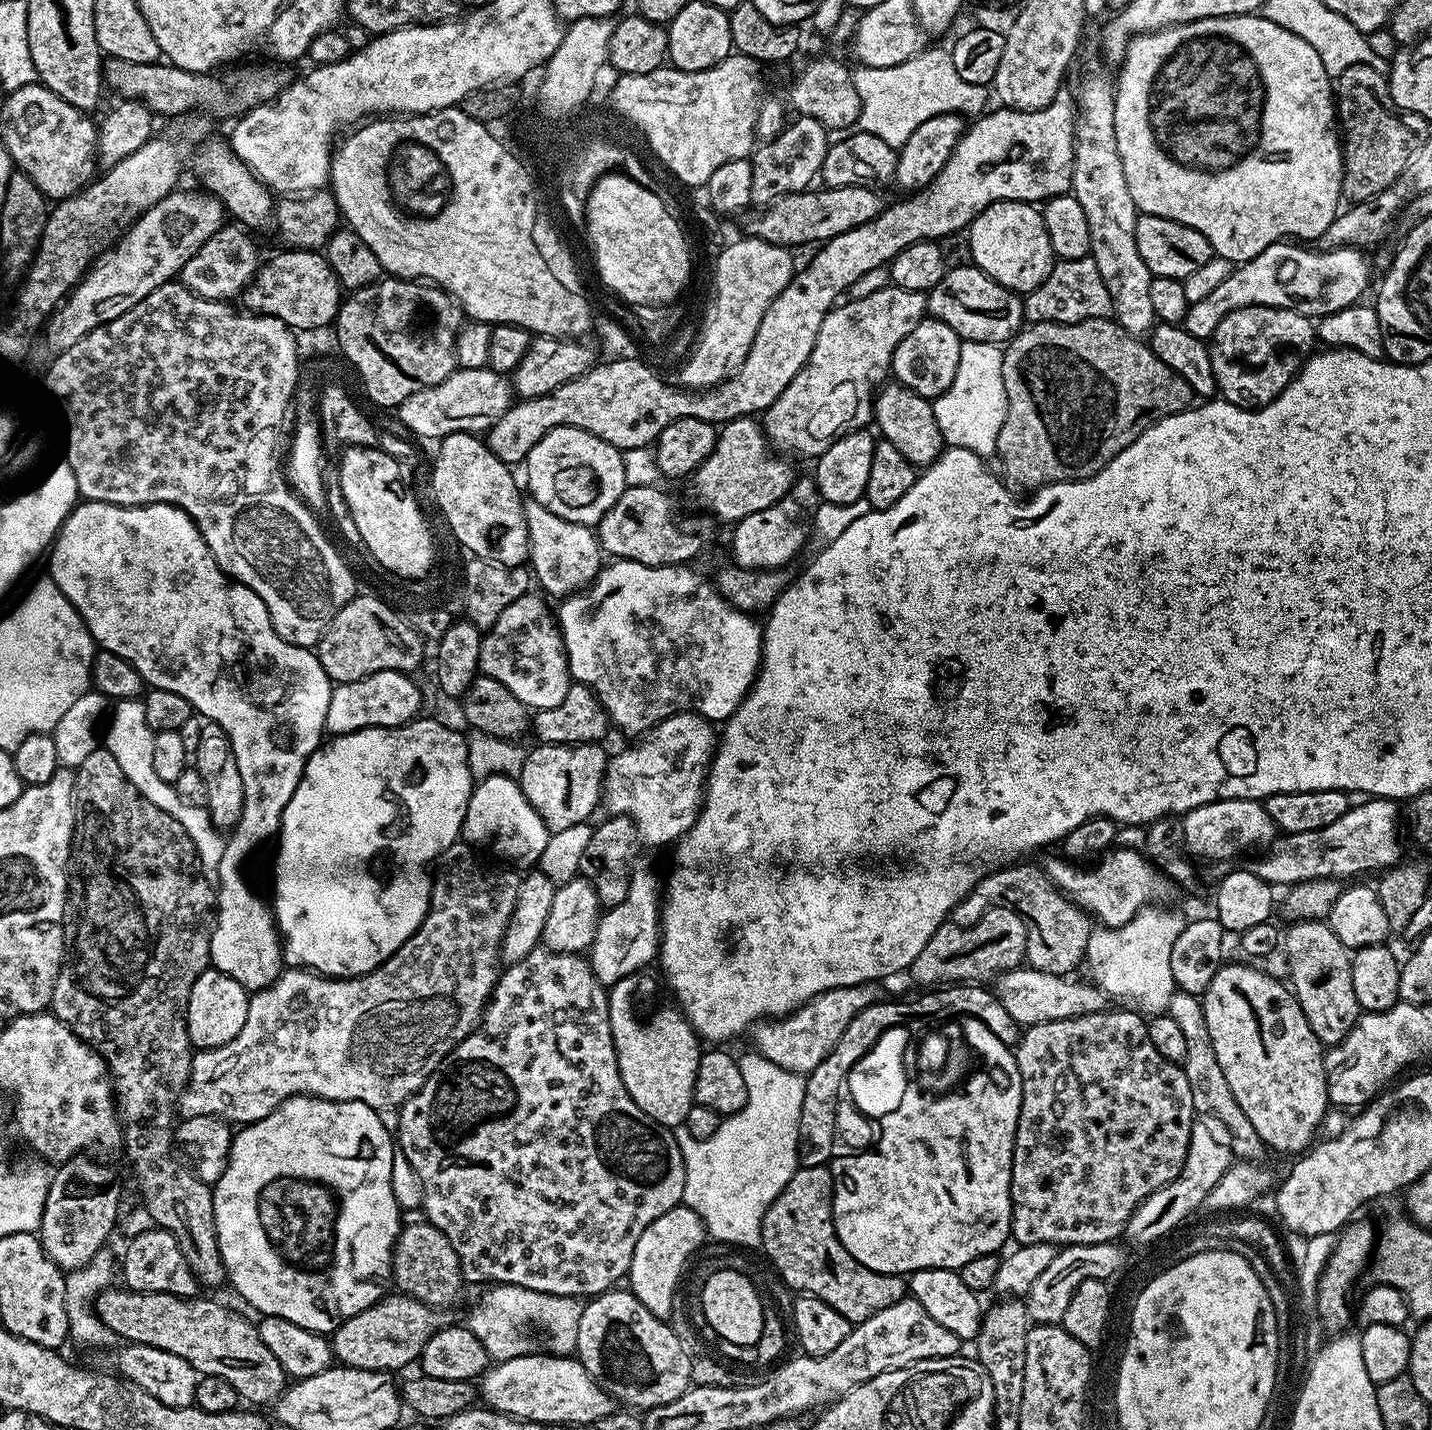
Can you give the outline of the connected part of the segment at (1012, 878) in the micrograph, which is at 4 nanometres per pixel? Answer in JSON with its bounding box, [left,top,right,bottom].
[951,862,1094,976]

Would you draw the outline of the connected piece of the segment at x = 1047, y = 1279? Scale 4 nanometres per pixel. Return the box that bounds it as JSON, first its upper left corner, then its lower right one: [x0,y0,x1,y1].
[1026,1243,1121,1324]

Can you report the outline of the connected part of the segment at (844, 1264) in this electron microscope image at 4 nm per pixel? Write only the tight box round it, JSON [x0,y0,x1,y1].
[760,1164,910,1326]

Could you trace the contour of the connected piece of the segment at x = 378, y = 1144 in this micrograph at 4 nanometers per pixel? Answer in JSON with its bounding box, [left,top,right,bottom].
[212,1096,402,1334]

